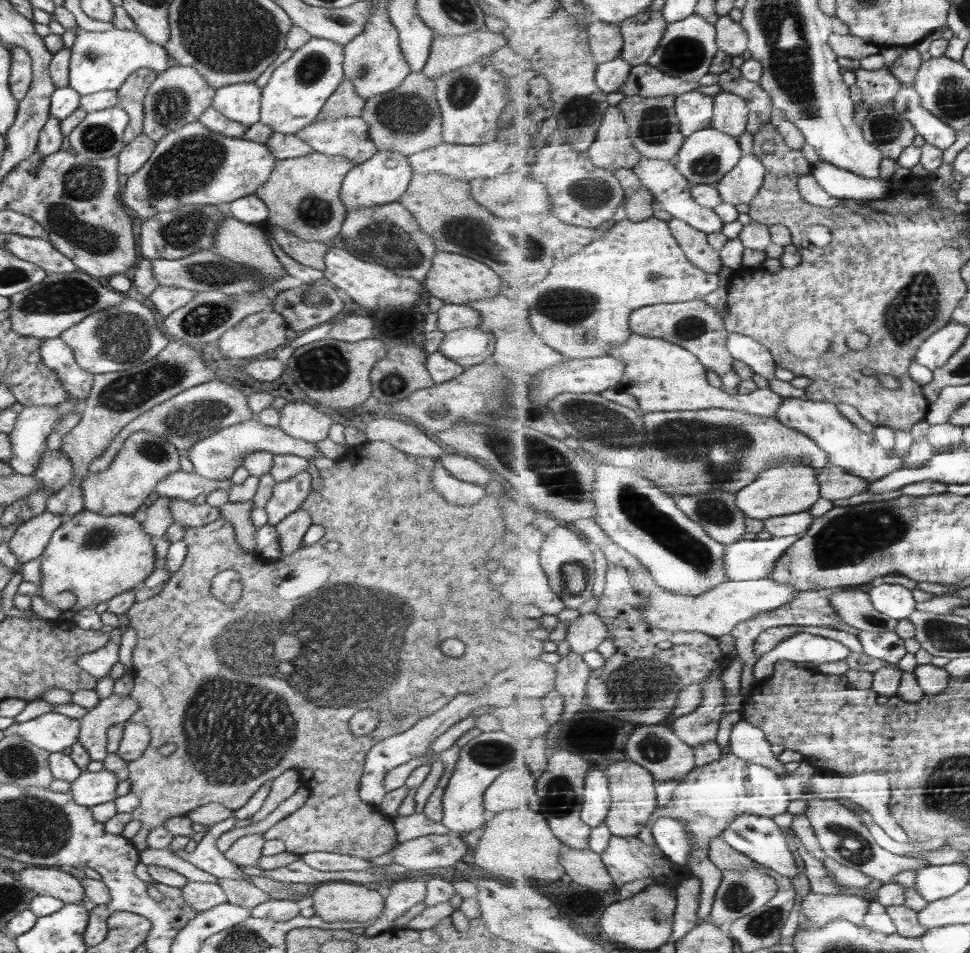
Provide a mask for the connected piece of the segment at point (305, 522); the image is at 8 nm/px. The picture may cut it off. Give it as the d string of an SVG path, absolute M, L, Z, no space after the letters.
M302 509L288 514L284 520L276 524L282 557L289 556L300 549L302 538L310 526L312 526L311 518Z

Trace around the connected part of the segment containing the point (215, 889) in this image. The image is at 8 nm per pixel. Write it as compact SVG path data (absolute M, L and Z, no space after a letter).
M187 881L180 889L185 901L198 912L210 910L227 902L226 893L218 883Z

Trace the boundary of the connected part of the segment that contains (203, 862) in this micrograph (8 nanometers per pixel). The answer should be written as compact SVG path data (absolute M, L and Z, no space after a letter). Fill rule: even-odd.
M230 817L212 825L199 840L197 847L190 852L186 852L184 848L174 849L171 846L166 849L217 878L245 880L244 872L234 863L231 863L219 849L214 847L216 840L223 832L235 828L236 821L236 817Z

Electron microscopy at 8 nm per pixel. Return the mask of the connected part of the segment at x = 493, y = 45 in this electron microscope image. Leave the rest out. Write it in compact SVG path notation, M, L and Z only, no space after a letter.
M486 26L460 36L435 35L430 45L428 61L421 72L436 80L446 73L470 67L479 58L494 53L508 43L508 32L490 32Z

